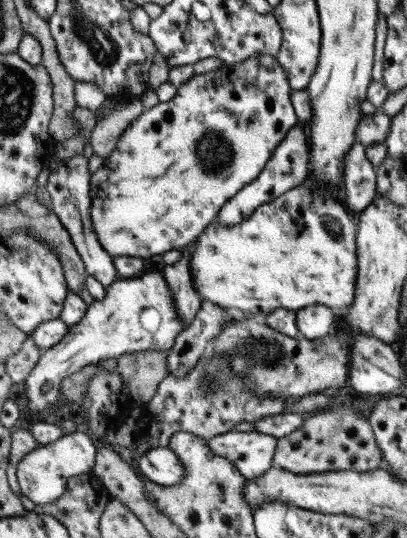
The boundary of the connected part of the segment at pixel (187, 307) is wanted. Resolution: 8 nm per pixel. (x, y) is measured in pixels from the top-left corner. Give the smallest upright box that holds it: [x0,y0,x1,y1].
[161,245,199,329]

